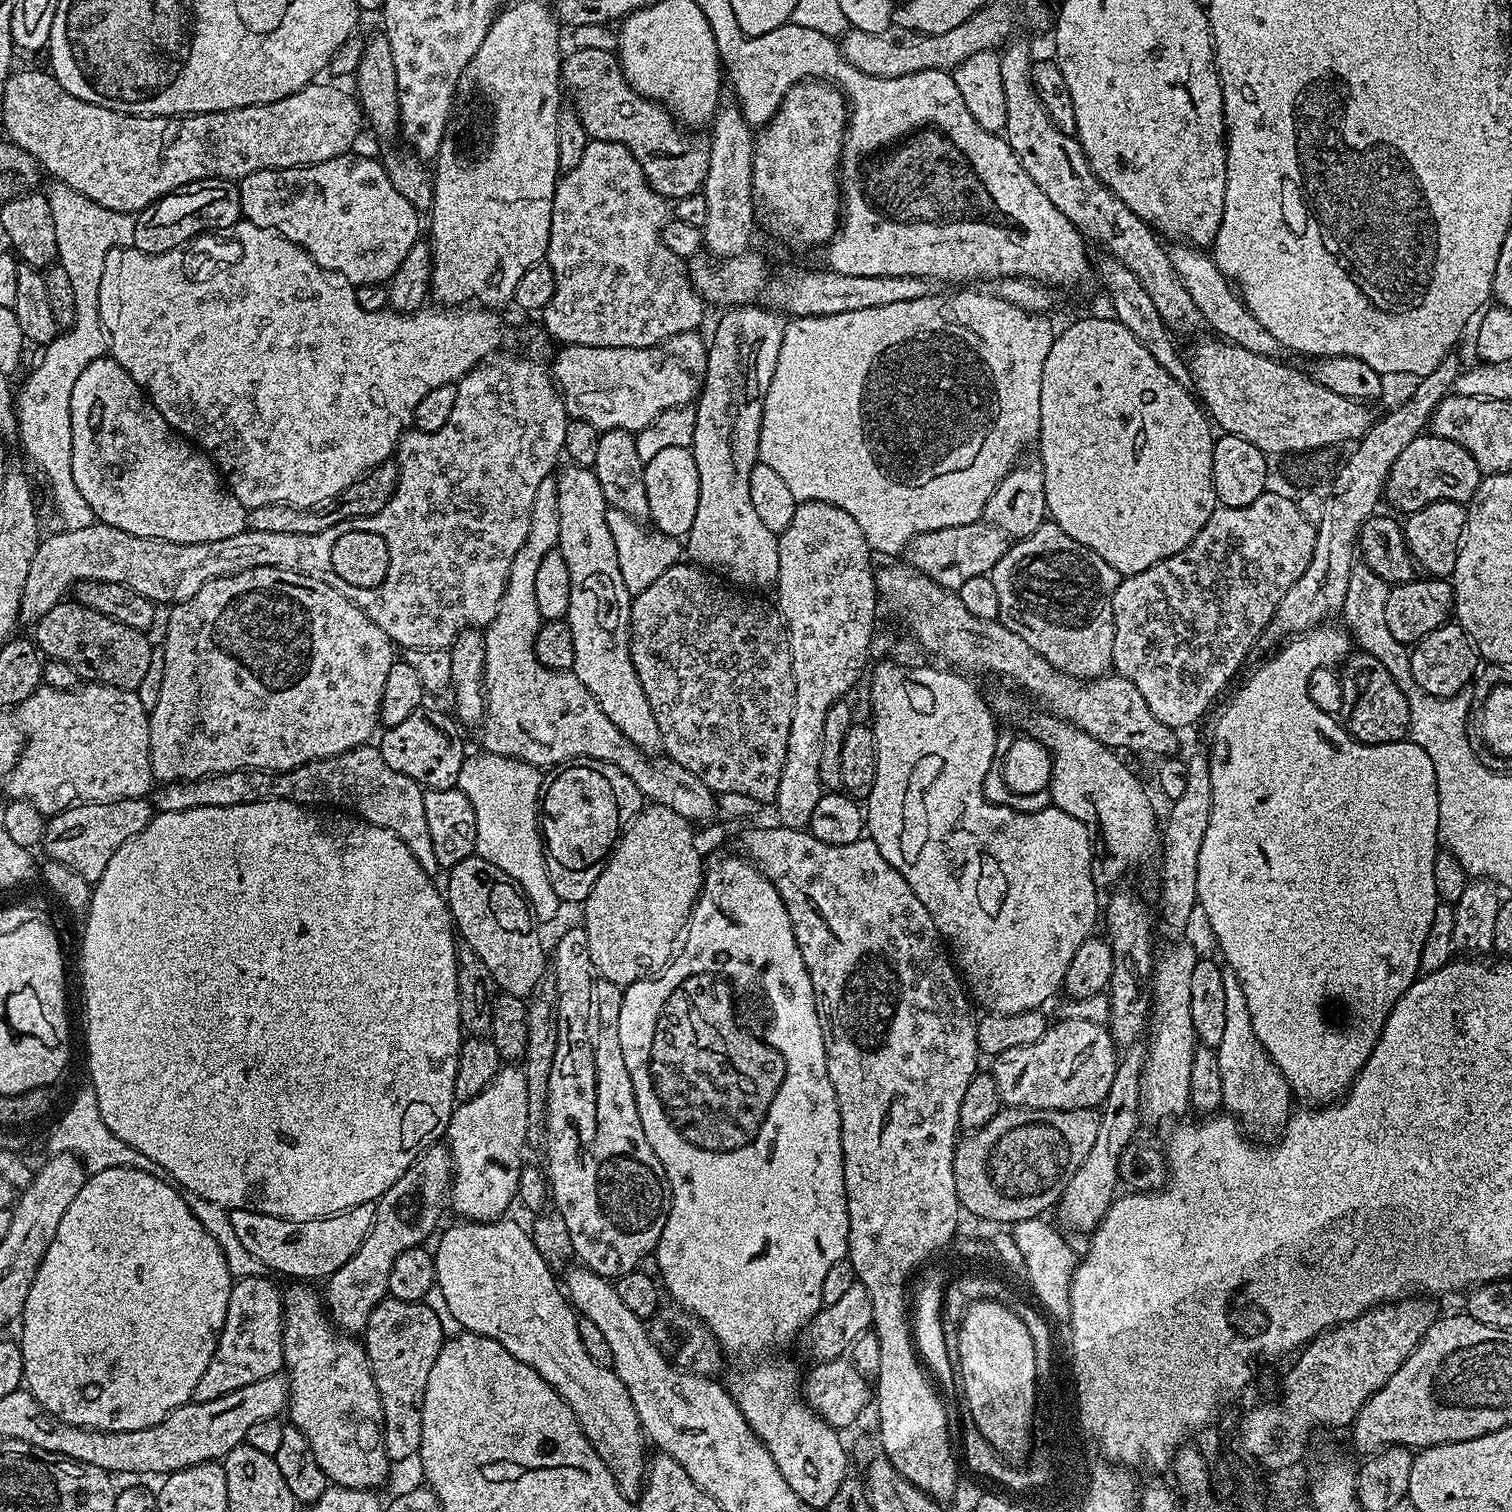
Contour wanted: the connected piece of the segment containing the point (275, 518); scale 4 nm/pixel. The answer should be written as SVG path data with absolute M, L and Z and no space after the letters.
M389 458L383 464L372 469L367 476L358 482L346 486L335 502L317 504L315 508L295 508L289 504L271 504L251 509L250 528L253 532L268 534L318 534L322 530L330 530L343 520L357 520L363 516L373 516L386 506L386 502L396 493L396 483L400 481L400 469L395 459Z

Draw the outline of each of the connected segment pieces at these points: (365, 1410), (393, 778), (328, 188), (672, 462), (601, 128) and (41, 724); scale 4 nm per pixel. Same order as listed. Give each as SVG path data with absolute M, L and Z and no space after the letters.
M304 1282L293 1283L293 1288L283 1289L282 1299L284 1302L284 1368L286 1369L286 1379L288 1382L288 1407L286 1416L289 1416L291 1427L302 1430L306 1434L306 1442L310 1442L310 1450L314 1450L314 1458L318 1466L322 1466L325 1476L333 1485L342 1488L367 1488L369 1490L379 1489L379 1484L388 1476L390 1461L384 1449L384 1430L382 1418L382 1406L378 1398L378 1386L374 1386L374 1374L368 1365L368 1355L363 1343L355 1335L349 1334L334 1326L326 1311L326 1305L319 1291L315 1292L315 1287Z
M361 746L346 750L337 756L306 762L289 772L273 774L263 772L261 768L243 768L217 776L203 776L200 780L168 782L157 787L151 793L150 803L157 813L190 810L202 806L238 806L269 798L289 800L305 806L331 806L333 809L355 814L368 824L382 826L386 830L398 834L398 838L402 838L402 842L406 842L410 854L414 854L414 858L418 858L418 864L422 866L422 870L432 874L440 868L440 863L438 858L434 858L434 842L430 842L430 826L426 826L424 793L425 789L418 782L414 782L414 778L406 778L406 774L398 774L398 770L390 770L390 766L386 766L386 758L382 758L379 747Z
M345 154L326 162L305 164L302 168L267 168L239 181L240 210L243 219L259 228L272 228L290 242L299 244L326 272L340 272L354 286L382 284L391 280L394 270L402 266L410 246L418 242L420 220L417 210L394 190L388 171L379 159Z
M691 447L658 450L644 465L644 481L651 523L667 536L687 537L690 526L694 526L694 514L698 514L698 466Z
M569 51L560 66L563 91L576 109L582 126L593 140L624 144L634 154L646 182L669 202L701 191L708 169L708 145L695 144L689 133L672 119L663 106L647 100L626 82L615 51Z
M84 682L70 690L58 690L41 686L30 694L21 704L14 709L14 719L20 726L20 731L25 739L24 746L20 750L20 757L14 766L14 770L3 781L2 788L13 800L29 800L37 810L45 814L55 814L72 807L77 802L107 802L109 800L125 800L134 798L139 800L147 797L154 788L154 777L152 775L152 763L150 762L150 726L148 725L149 709L142 706L142 702L131 688L115 688L109 684L98 684L95 682Z

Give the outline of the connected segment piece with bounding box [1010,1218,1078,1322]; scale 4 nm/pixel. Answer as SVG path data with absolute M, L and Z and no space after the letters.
M1047 1219L1020 1220L1011 1225L1010 1231L1014 1242L1022 1254L1022 1272L1028 1275L1028 1284L1034 1295L1040 1299L1039 1307L1049 1317L1057 1316L1060 1322L1067 1321L1070 1306L1070 1282L1078 1263L1069 1237L1064 1237L1054 1227L1047 1224Z

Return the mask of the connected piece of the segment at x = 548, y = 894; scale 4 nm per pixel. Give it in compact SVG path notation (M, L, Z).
M478 752L467 755L459 770L456 787L467 795L475 810L476 851L484 860L502 870L524 893L533 917L540 922L552 920L562 909L554 894L544 857L539 829L540 793L543 771L536 765L512 757Z

